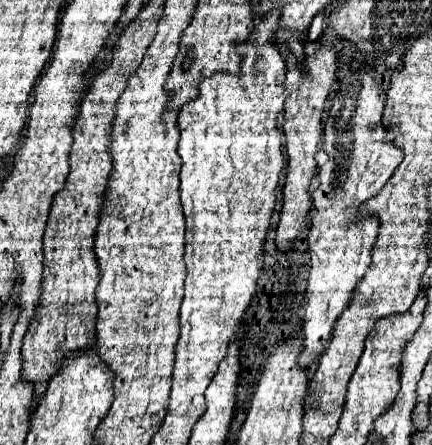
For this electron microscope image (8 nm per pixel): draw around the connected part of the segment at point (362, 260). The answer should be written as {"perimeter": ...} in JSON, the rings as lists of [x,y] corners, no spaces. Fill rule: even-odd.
{"perimeter":[[[351,64],[341,80],[329,120],[325,124],[325,152],[329,162],[319,168],[321,186],[313,194],[315,214],[311,232],[307,236],[311,272],[305,292],[307,308],[301,320],[301,330],[305,334],[305,348],[299,358],[301,366],[311,366],[323,354],[337,318],[347,308],[353,288],[371,264],[371,248],[377,238],[379,222],[373,216],[359,218],[359,206],[377,194],[377,190],[381,190],[381,186],[403,160],[403,152],[385,138],[387,128],[381,122],[383,102],[385,94],[375,80],[359,66]]]}

